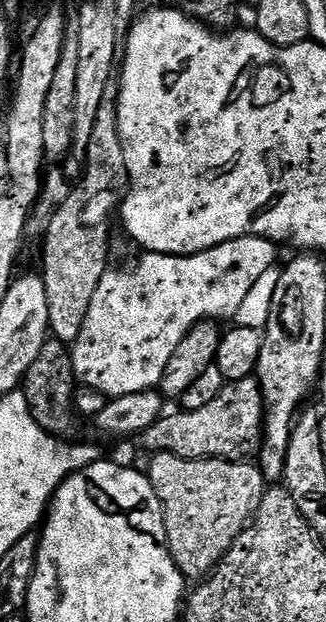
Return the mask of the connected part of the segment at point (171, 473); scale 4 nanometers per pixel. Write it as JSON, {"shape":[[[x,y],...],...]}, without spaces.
{"shape":[[[162,453],[156,454],[155,459],[151,463],[151,471],[149,470],[149,478],[153,489],[157,493],[157,497],[161,501],[161,509],[163,510],[163,520],[165,521],[165,533],[167,534],[167,548],[171,550],[173,561],[177,565],[177,569],[183,575],[184,580],[202,581],[218,567],[219,562],[227,556],[229,549],[237,541],[237,537],[247,527],[247,524],[255,518],[257,509],[263,500],[263,492],[265,490],[265,480],[262,471],[254,462],[244,461],[242,463],[229,463],[225,459],[182,459],[176,455],[165,455]]]}

